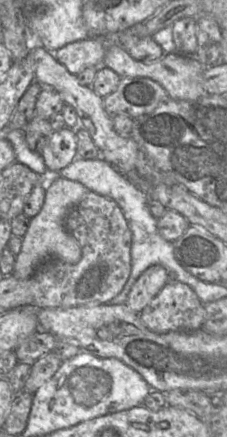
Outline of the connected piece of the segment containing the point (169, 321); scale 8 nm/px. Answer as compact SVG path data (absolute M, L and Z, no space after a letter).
M176 281L166 284L140 312L142 323L152 332L195 331L205 319L204 304L194 290Z

